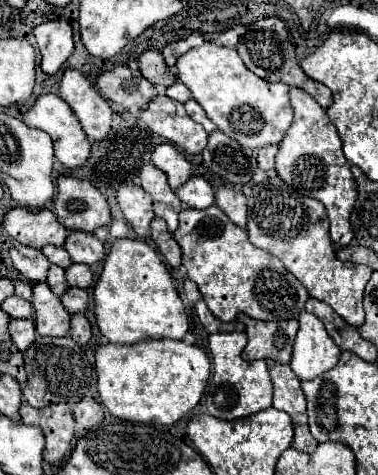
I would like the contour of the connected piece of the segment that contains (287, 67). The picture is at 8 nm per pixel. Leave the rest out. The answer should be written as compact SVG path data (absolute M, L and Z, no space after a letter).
M265 17L265 19L253 21L245 29L247 29L245 35L237 43L237 53L249 71L253 71L257 77L263 77L265 81L281 81L281 83L287 83L289 87L299 87L299 89L307 91L323 109L327 109L331 105L331 101L333 101L331 91L325 85L319 85L317 81L313 81L311 77L307 77L303 73L297 57L295 57L295 49L289 43L285 23L279 17Z

